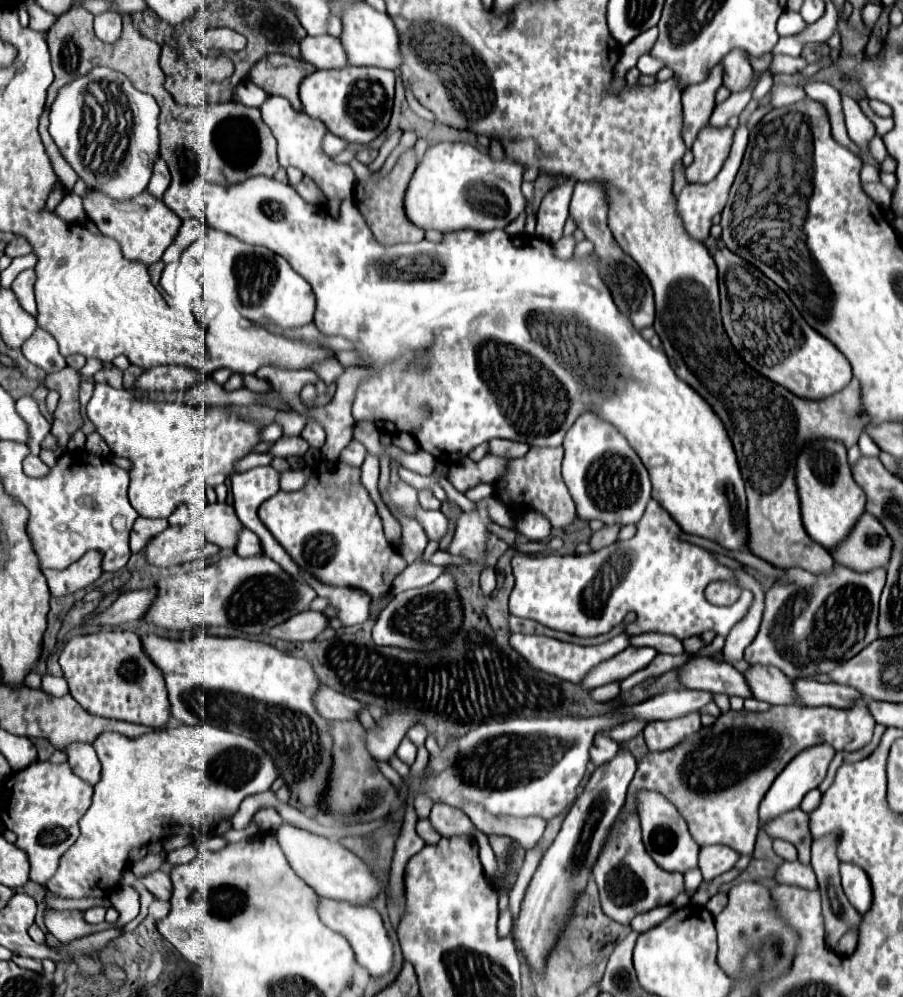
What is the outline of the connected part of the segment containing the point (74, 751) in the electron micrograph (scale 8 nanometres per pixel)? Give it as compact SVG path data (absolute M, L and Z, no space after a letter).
M71 744L67 748L67 762L75 774L79 774L85 782L95 786L101 776L101 764L91 744Z

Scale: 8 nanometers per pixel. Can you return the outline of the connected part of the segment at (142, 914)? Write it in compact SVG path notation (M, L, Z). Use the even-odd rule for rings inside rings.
M138 888L137 891L140 896L139 914L132 921L121 928L122 933L134 930L144 920L148 914L149 906L155 899L155 897L145 888Z

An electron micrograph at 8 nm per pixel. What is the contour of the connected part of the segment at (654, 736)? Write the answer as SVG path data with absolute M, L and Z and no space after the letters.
M699 712L687 714L683 718L663 720L663 722L649 722L643 730L645 742L651 752L671 748L671 744L679 744L685 736L691 732L697 732L701 728L701 716Z

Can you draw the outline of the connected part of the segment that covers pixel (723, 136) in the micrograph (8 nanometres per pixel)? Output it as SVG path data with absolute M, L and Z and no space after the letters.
M705 126L699 134L697 140L693 142L693 154L695 160L693 164L685 170L687 182L697 182L697 184L705 184L711 182L721 166L725 164L729 150L731 150L731 140L733 140L733 130L731 128L713 128L713 126Z

